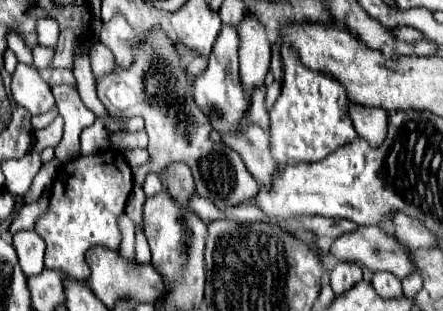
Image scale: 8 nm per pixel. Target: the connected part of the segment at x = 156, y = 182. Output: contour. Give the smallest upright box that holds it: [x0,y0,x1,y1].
[145,173,163,197]

